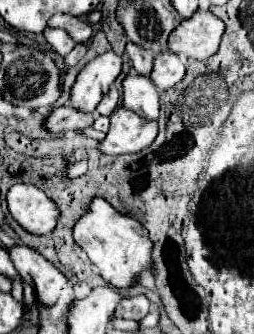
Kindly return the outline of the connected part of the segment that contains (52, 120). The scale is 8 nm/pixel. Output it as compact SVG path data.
M53 108L51 114L43 120L43 128L51 134L63 134L63 132L81 132L87 126L91 126L95 120L93 114L79 112L75 108Z

